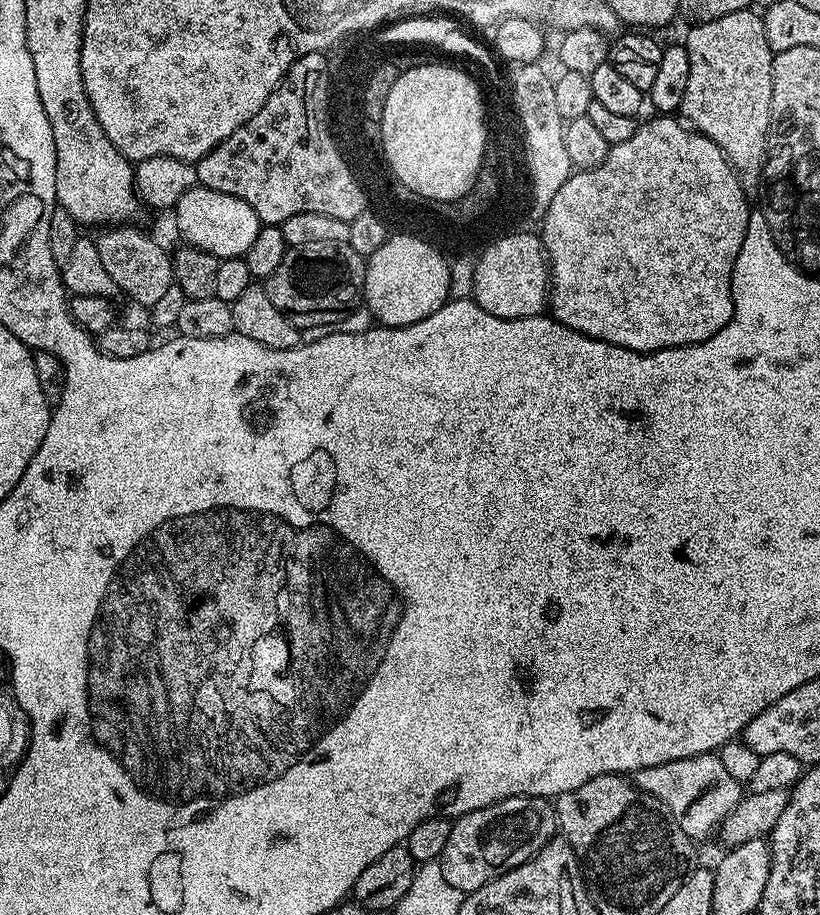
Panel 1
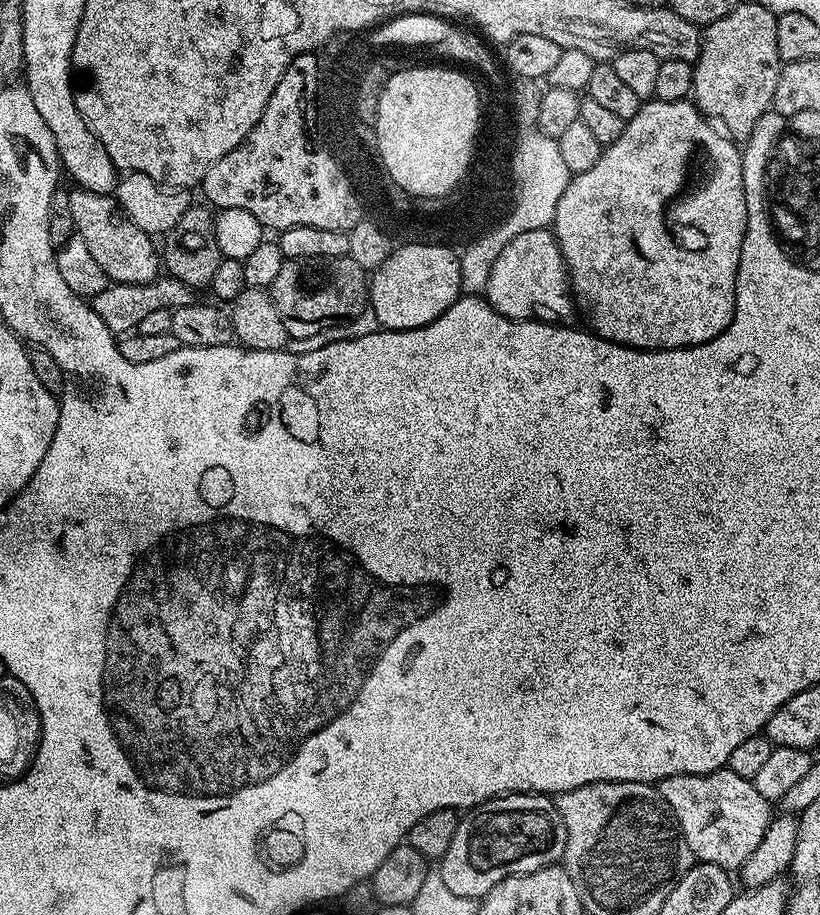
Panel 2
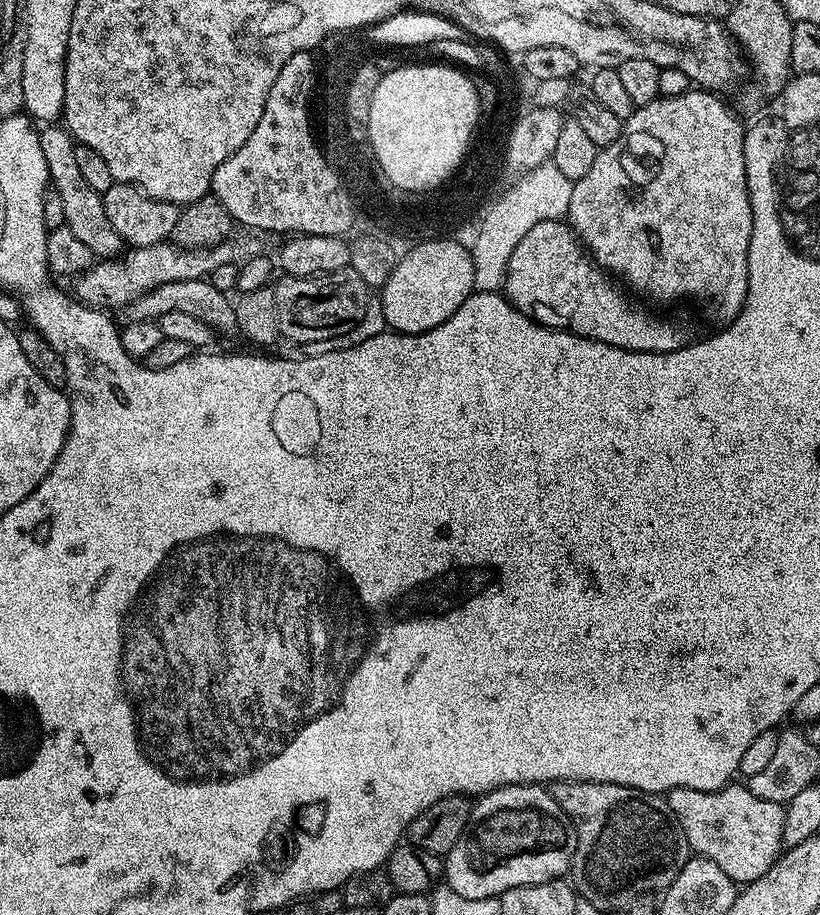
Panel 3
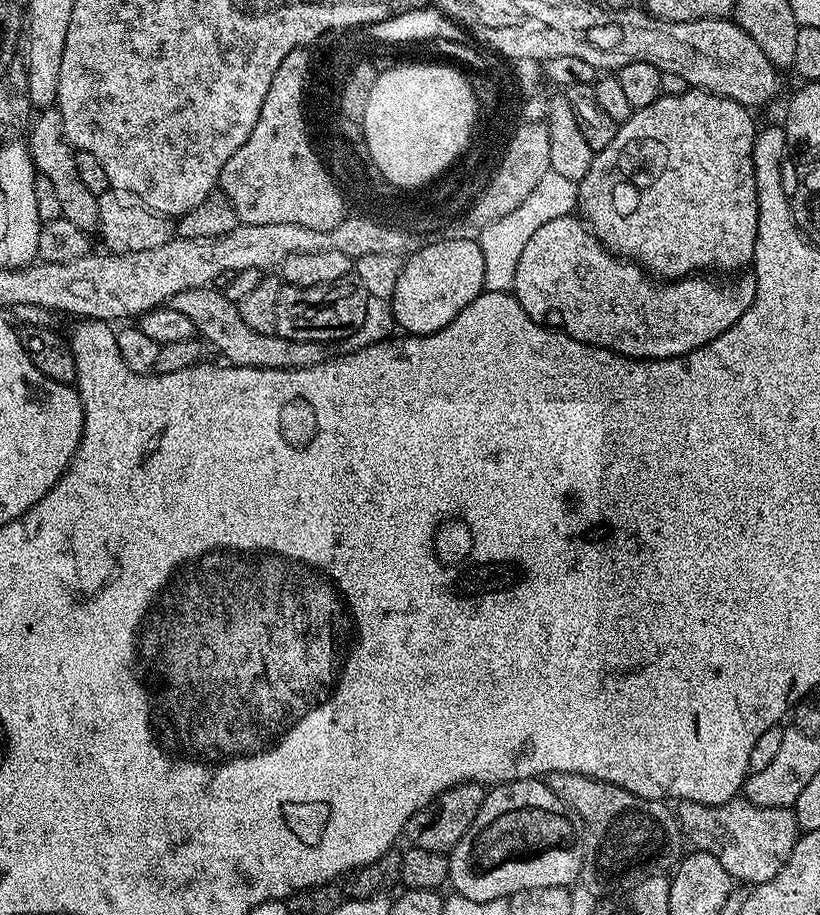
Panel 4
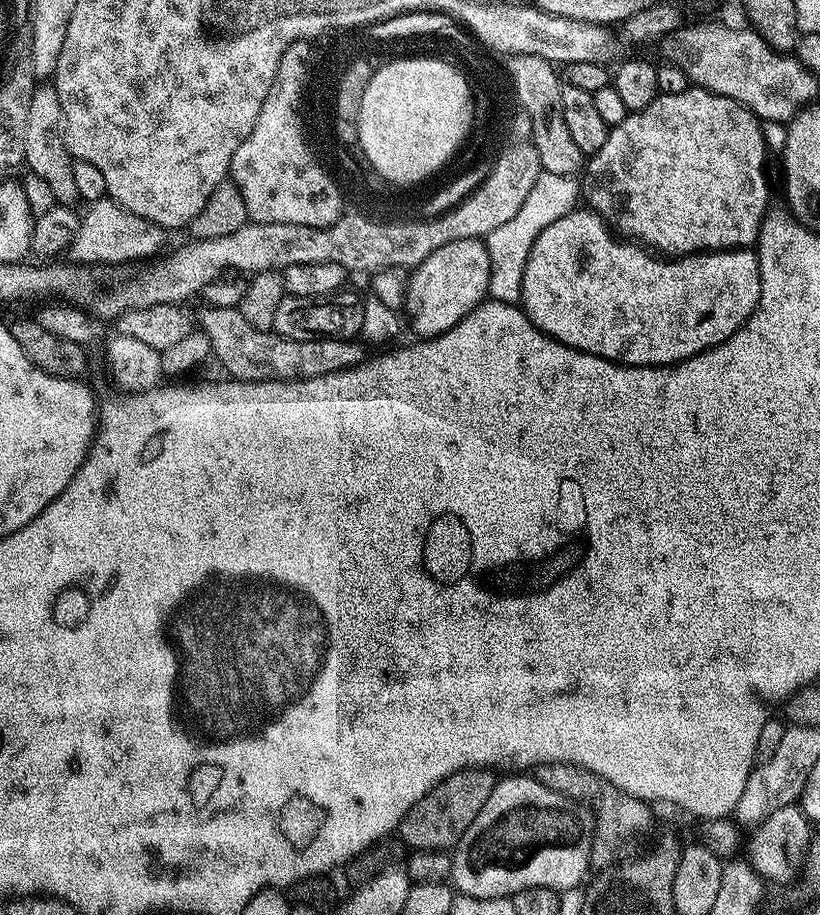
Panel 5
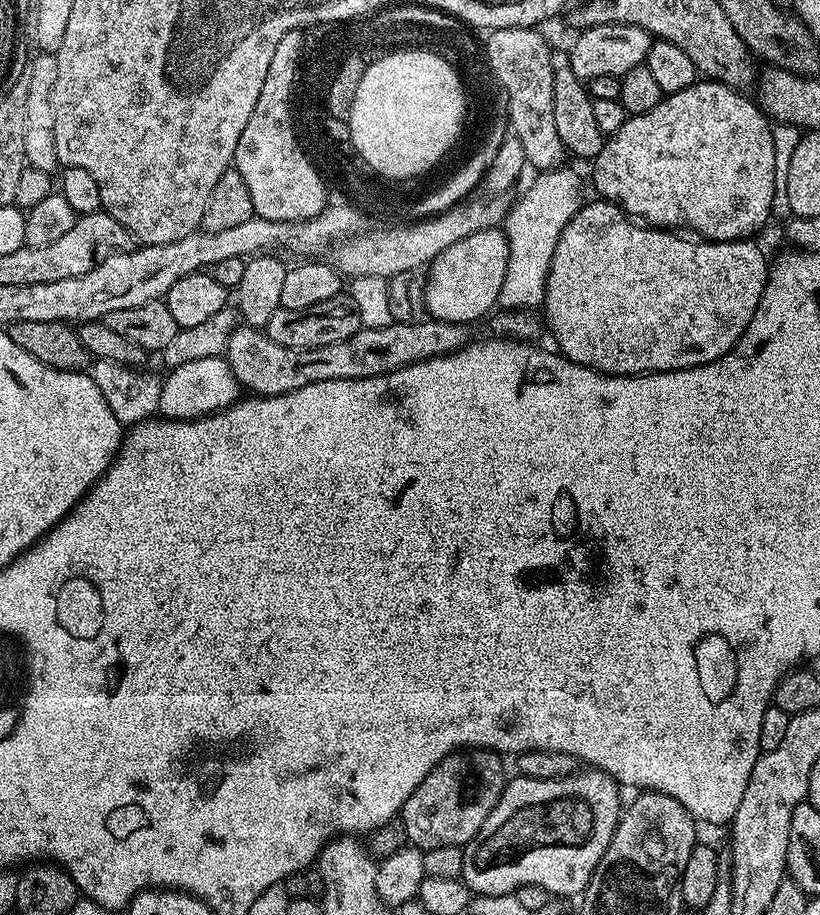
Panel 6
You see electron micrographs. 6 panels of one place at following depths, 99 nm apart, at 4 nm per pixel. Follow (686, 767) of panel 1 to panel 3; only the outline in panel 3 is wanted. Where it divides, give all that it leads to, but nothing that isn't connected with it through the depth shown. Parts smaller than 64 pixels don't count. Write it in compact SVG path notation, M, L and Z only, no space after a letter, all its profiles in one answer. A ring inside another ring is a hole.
M730 782L725 788L713 792L672 788L666 793L666 799L676 821L680 823L680 829L686 834L689 849L695 855L714 862L714 866L722 869L722 874L726 874L736 885L743 886L762 878L762 874L766 874L777 856L781 855L785 805L766 802L755 796L743 783L736 783Z

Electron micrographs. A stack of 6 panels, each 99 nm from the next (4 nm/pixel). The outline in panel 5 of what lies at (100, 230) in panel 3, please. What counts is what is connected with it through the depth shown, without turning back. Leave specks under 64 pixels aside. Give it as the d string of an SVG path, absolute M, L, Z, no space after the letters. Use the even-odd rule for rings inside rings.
M37 83L34 98L30 98L30 111L26 117L26 142L24 143L24 164L27 171L38 174L50 182L50 191L58 204L75 205L78 189L74 187L73 158L64 141L64 115L62 102L58 102L58 90L55 83Z

